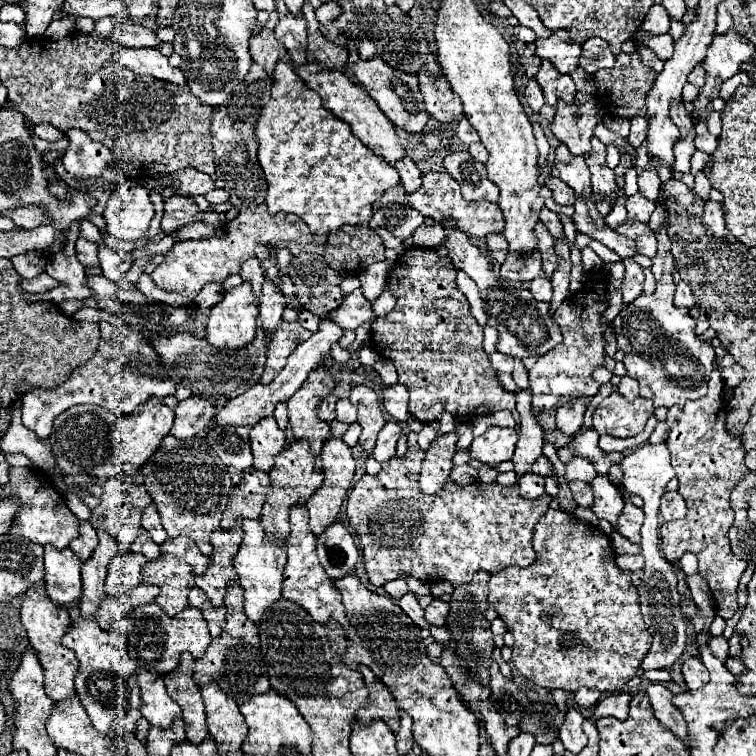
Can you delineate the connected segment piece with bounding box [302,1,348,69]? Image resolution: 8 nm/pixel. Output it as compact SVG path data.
M304 1L304 5L302 5L302 15L308 21L306 51L310 53L310 59L316 59L322 67L328 67L328 69L342 69L348 61L348 49L324 39L324 35L320 31L320 23L314 17L314 7L308 1Z

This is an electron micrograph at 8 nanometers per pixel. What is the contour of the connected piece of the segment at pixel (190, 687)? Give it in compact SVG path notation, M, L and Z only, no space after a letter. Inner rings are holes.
M183 653L178 667L168 674L164 683L168 695L182 707L188 741L192 745L200 745L208 737L208 725L200 689L193 681L194 662L195 659L190 653Z

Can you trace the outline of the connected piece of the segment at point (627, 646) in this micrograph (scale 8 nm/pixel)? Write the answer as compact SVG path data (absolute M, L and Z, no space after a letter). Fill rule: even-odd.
M550 509L546 515L542 515L542 519L536 523L534 527L534 551L536 551L536 561L530 565L530 567L508 567L500 573L494 573L490 577L490 593L488 593L488 601L490 601L490 607L496 609L498 617L506 623L508 631L514 635L514 641L516 645L512 647L512 663L516 665L516 669L532 679L536 685L540 687L546 687L546 689L564 689L564 691L576 691L578 687L592 687L592 689L598 689L602 693L614 693L614 691L620 691L624 689L624 685L636 675L644 655L648 653L650 649L650 631L640 615L640 601L638 601L638 591L636 587L632 585L630 581L630 571L622 571L618 565L616 565L616 553L614 553L614 547L610 543L610 539L594 525L588 525L580 519L576 519L574 515L570 513L564 513L564 511L554 511Z

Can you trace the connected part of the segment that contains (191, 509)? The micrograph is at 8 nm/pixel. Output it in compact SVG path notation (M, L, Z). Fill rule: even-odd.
M166 437L160 449L142 465L140 473L144 475L146 489L158 507L162 527L166 529L168 537L186 535L196 541L198 549L204 555L212 555L210 533L220 529L222 513L228 505L228 497L232 491L232 481L226 471L226 465L216 455L216 451L208 445L204 437L192 439L174 439Z

